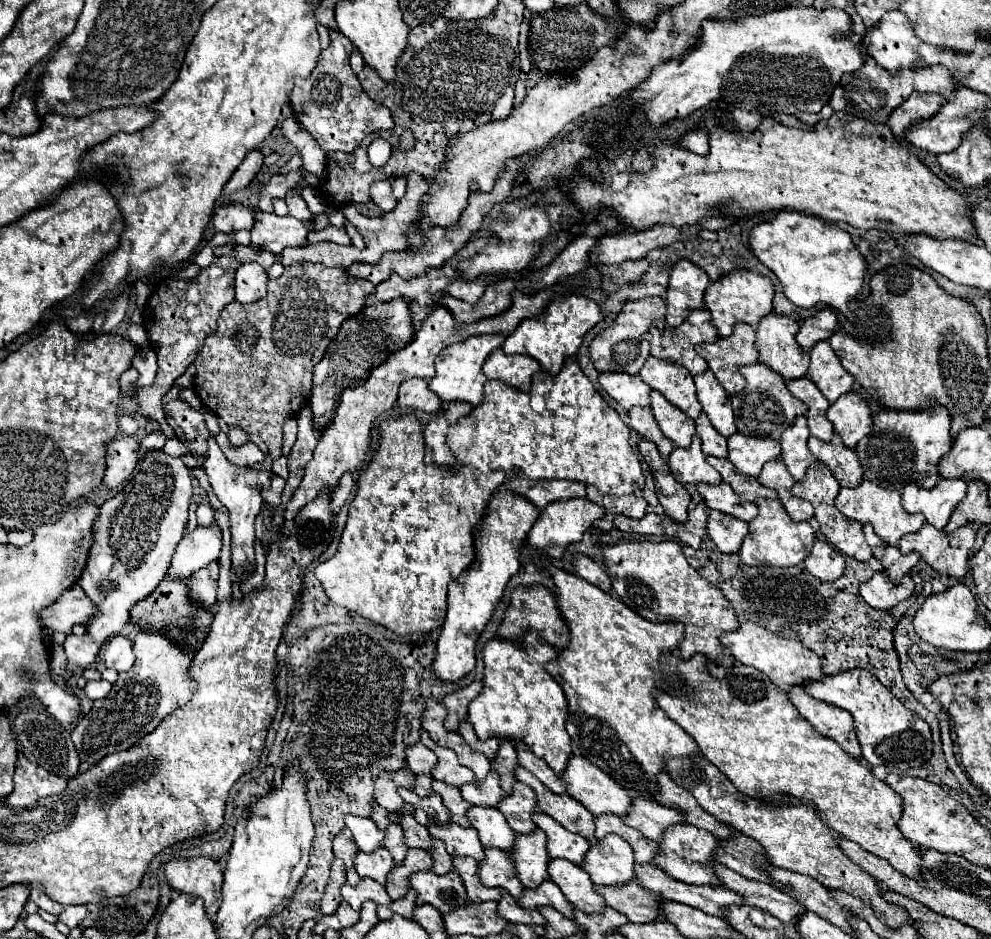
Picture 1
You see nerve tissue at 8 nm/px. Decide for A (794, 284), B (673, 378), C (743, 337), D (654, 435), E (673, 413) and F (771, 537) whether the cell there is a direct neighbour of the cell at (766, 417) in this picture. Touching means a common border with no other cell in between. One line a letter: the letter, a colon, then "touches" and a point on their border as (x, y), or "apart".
A: apart
B: apart
C: touches (743, 376)
D: apart
E: apart
F: apart

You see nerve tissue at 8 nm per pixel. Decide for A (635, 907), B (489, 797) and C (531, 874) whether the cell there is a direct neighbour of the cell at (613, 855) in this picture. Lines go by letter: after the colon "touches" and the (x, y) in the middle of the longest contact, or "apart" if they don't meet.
A: touches (614, 885)
B: apart
C: apart

